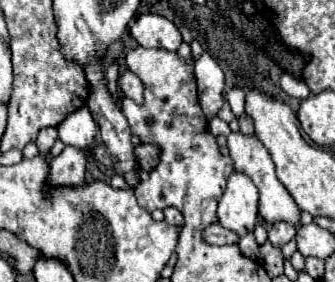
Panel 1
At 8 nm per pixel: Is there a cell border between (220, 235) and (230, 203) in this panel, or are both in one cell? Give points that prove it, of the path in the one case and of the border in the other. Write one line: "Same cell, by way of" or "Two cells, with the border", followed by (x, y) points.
Two cells, with the border (218, 223), (221, 223), (222, 227), (228, 228), (230, 231), (236, 232), (240, 237)

